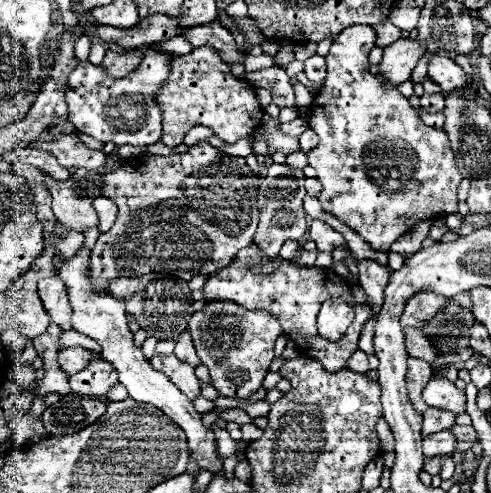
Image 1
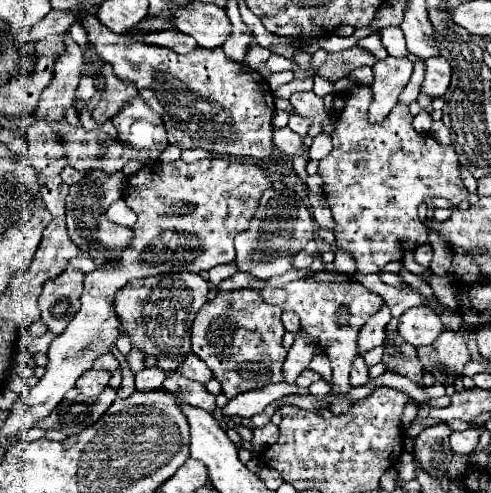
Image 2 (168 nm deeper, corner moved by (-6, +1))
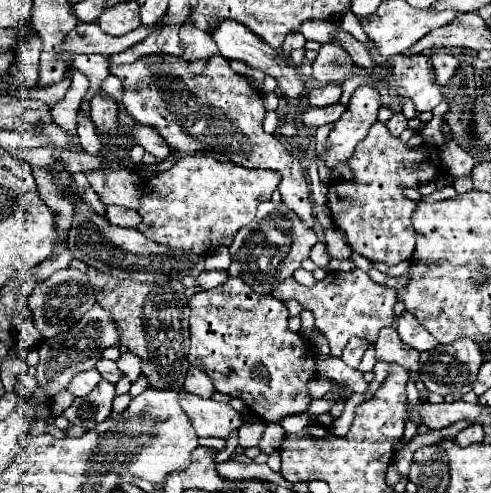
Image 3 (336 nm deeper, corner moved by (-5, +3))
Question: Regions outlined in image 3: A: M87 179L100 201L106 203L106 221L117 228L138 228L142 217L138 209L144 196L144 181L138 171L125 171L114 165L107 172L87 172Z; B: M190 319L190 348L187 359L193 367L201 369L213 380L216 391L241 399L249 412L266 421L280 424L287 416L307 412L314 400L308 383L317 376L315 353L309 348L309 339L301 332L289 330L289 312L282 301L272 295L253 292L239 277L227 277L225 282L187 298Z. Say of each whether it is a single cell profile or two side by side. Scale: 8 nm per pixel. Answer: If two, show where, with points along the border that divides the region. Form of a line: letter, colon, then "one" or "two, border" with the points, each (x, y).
A: two, border (107, 206), (109, 204), (119, 204), (126, 208), (137, 210)
B: one

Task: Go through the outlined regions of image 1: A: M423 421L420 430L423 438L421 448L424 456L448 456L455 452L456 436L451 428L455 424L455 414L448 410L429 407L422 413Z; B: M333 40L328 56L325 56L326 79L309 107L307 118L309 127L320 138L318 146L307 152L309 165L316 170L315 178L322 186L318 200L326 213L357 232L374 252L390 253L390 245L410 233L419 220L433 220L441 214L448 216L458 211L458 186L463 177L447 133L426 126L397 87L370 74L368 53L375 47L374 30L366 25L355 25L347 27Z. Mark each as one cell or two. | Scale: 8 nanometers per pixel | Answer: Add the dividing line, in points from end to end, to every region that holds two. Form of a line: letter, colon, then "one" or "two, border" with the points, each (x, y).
A: two, border (450, 430), (435, 431), (423, 439)
B: one

